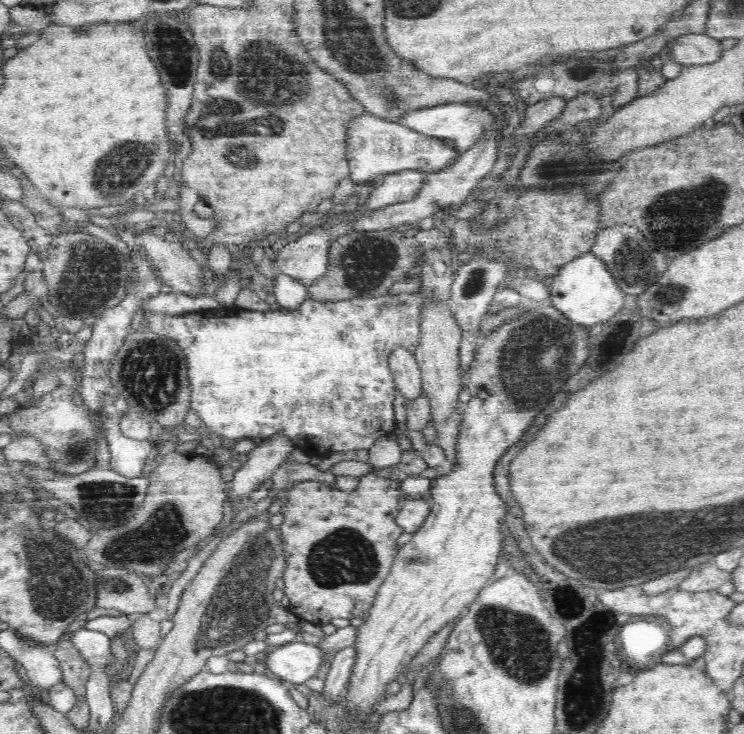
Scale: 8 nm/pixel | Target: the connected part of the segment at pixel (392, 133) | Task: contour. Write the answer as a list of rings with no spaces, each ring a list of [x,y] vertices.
[[[364,113],[349,120],[348,163],[353,182],[364,182],[378,174],[394,174],[406,170],[420,170],[432,174],[450,168],[460,153],[441,139],[419,134],[402,123],[392,122]]]

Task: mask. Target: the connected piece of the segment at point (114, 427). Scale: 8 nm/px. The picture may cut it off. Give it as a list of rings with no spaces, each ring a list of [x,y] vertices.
[[[104,412],[105,436],[111,453],[110,468],[128,477],[142,475],[142,470],[152,458],[158,444],[153,440],[140,440],[127,437],[119,428],[121,413]]]

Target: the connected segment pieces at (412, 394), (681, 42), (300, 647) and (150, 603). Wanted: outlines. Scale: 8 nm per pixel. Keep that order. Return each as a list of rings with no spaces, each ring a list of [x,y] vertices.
[[[396,347],[390,353],[389,364],[398,392],[406,399],[418,398],[423,392],[423,386],[415,353],[404,347]]]
[[[689,34],[670,41],[675,62],[684,66],[710,64],[722,56],[720,40],[702,34]]]
[[[298,638],[270,652],[265,658],[265,666],[281,682],[304,690],[304,683],[316,677],[324,658],[326,655],[318,646],[305,644]]]
[[[96,568],[96,607],[128,615],[150,614],[157,606],[139,574],[120,568]]]

